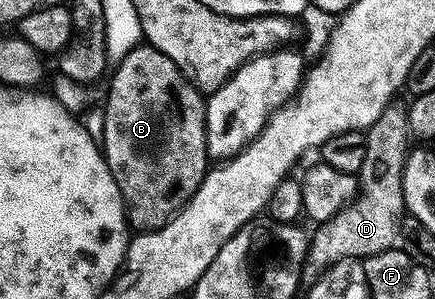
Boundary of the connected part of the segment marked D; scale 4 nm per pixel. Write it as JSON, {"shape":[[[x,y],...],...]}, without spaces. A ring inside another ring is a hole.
{"shape":[[[393,104],[388,106],[365,132],[365,136],[365,164],[361,164],[357,175],[360,187],[357,201],[322,223],[316,229],[319,230],[316,234],[310,235],[307,266],[310,273],[312,270],[312,275],[322,274],[330,266],[346,258],[362,260],[377,252],[390,250],[398,239],[399,223],[405,210],[403,170],[409,153],[407,138],[410,139],[411,136],[406,111]]]}

